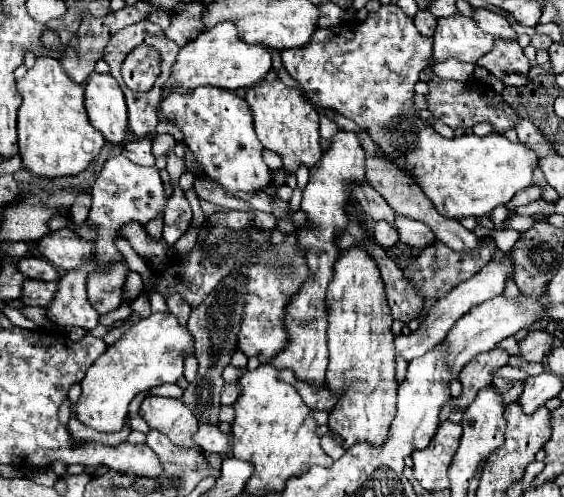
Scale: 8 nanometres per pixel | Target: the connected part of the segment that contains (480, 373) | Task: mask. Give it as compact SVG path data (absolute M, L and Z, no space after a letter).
M493 348L489 352L477 354L469 364L465 364L463 370L459 372L459 380L463 384L463 394L459 398L453 398L445 406L445 410L441 410L441 422L449 416L451 410L455 410L455 408L467 408L475 400L477 392L481 388L485 388L485 384L491 384L491 380L493 380L491 372L495 368L499 368L499 366L505 366L507 358L509 358L507 350Z

